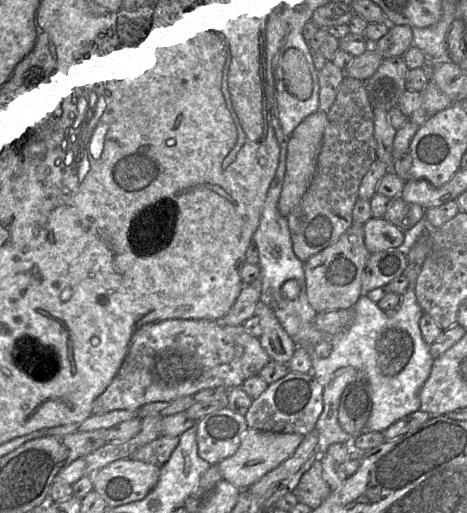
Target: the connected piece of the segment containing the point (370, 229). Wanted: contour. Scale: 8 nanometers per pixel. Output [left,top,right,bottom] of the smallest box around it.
[364,217,404,254]

